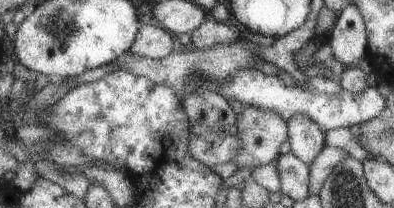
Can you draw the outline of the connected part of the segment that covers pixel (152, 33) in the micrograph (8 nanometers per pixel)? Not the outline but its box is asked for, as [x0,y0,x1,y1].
[131,24,175,58]

